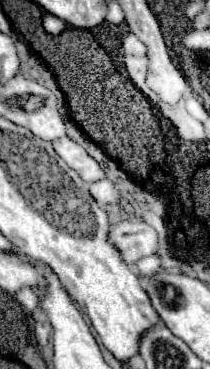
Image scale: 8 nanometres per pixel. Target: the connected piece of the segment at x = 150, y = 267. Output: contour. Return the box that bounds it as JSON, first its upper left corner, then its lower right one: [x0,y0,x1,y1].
[137,254,161,278]

